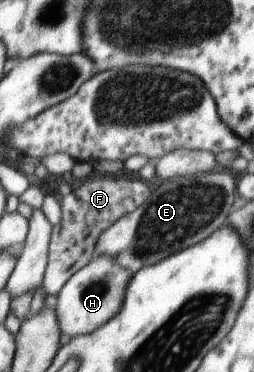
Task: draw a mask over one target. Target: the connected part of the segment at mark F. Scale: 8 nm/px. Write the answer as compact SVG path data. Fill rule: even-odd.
M91 174L61 199L61 220L53 227L44 274L45 292L57 294L71 275L95 256L95 244L109 226L141 206L152 193L142 180L133 178L95 178Z

